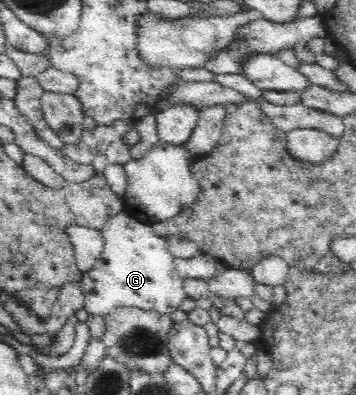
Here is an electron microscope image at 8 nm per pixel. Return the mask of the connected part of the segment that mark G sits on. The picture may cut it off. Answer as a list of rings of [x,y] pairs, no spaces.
[[[122,211],[105,223],[101,233],[105,244],[100,259],[97,259],[94,267],[83,272],[80,281],[80,289],[84,294],[84,308],[88,313],[105,316],[112,310],[126,306],[168,315],[179,309],[180,303],[186,298],[183,288],[185,279],[176,269],[174,256],[168,251],[164,238],[156,235],[150,224],[142,223],[134,216],[128,215],[128,212]]]

